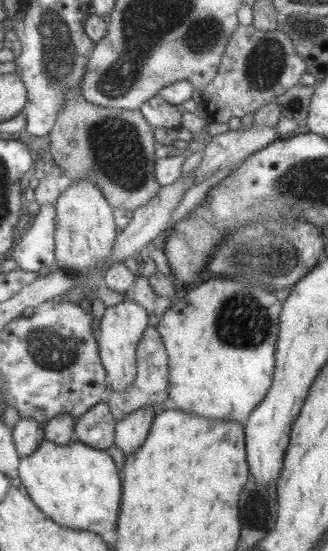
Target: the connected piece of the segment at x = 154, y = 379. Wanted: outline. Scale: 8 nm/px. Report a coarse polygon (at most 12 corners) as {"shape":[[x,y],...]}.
{"shape":[[148,326],[135,348],[135,379],[110,390],[116,421],[168,405],[167,354]]}

